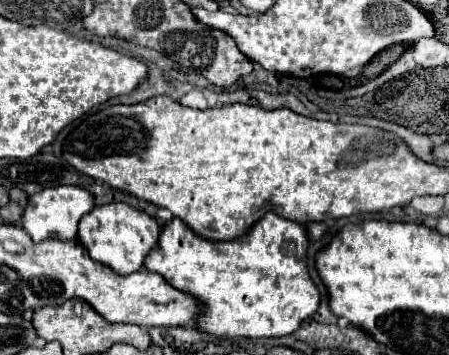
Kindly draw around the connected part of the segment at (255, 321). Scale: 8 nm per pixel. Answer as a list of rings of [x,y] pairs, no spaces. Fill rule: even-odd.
[[[274,212],[260,218],[248,234],[230,242],[206,240],[194,234],[182,220],[172,218],[172,222],[162,228],[158,250],[148,254],[144,268],[160,274],[174,288],[196,296],[204,304],[202,318],[196,320],[198,330],[222,338],[288,336],[298,330],[306,318],[314,316],[320,306],[320,290],[308,272],[308,230]]]

